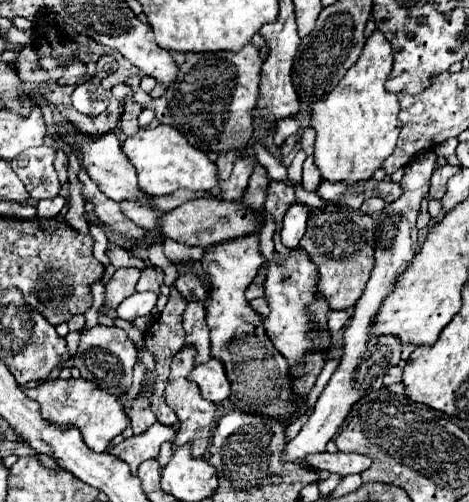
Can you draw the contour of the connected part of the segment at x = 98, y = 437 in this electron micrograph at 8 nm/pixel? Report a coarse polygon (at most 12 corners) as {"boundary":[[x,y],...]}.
{"boundary":[[83,378],[29,388],[45,420],[77,426],[105,452],[131,420],[119,398]]}

